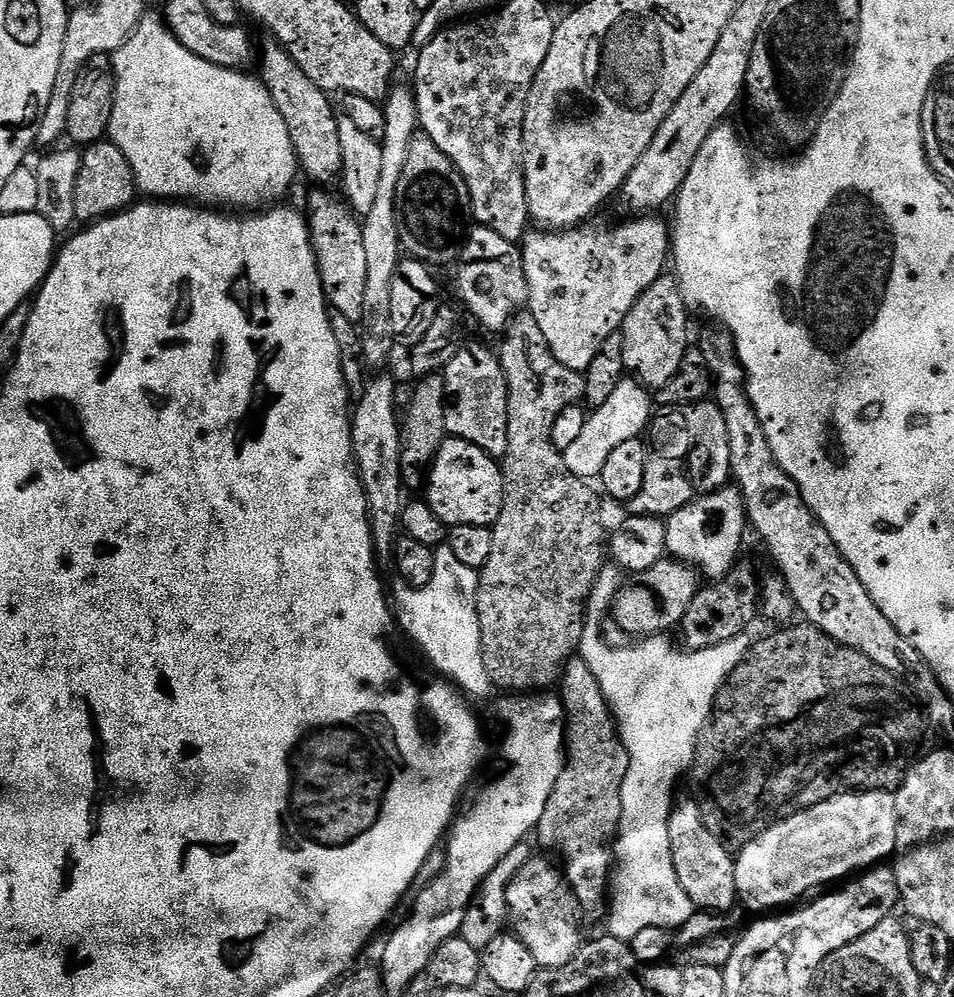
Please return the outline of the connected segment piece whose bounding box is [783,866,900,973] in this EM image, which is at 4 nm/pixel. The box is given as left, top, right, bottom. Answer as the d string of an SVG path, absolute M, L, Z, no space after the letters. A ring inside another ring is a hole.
M888 866L873 867L843 886L827 894L817 895L815 899L808 902L813 904L805 903L803 906L793 907L783 913L788 919L788 932L792 932L790 942L796 946L796 952L798 952L800 972L814 970L819 973L822 962L830 954L862 938L866 930L874 930L878 922L882 922L897 911L895 908L898 908L900 892L896 888L896 873L891 867L884 867Z

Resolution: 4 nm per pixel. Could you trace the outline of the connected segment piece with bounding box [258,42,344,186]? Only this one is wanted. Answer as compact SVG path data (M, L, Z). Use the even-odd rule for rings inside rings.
M268 42L265 48L263 45L258 56L258 68L259 64L259 79L266 86L270 98L274 98L274 106L278 106L278 114L282 114L282 119L286 122L286 130L290 130L290 142L294 142L299 171L303 175L305 172L316 183L316 186L328 186L328 183L335 176L337 179L344 170L342 166L342 144L338 142L338 112L337 109L336 112L332 109L332 104L328 101L331 100L329 93L323 92L318 86L314 86L314 82L310 82L310 78L306 78L302 66L298 66L294 62L294 58L290 58L290 54L275 42Z

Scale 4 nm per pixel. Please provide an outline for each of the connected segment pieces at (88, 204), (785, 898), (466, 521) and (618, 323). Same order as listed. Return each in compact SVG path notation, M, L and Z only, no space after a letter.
M105 138L83 149L77 185L74 186L74 214L81 225L87 226L105 216L115 216L117 212L131 208L137 196L136 179L130 162L116 144Z
M845 790L813 808L785 816L739 849L735 857L736 894L741 905L756 912L752 914L784 910L887 861L884 859L895 851L895 795Z
M445 438L426 472L426 502L449 526L491 526L502 510L504 473L493 457L465 440Z
M644 214L639 218L628 218L632 220L626 221L625 224L616 224L613 228L595 228L592 222L585 222L575 228L566 228L563 230L529 230L524 233L522 241L524 281L528 287L526 308L534 318L534 322L538 322L538 330L552 351L552 360L562 362L562 366L566 366L575 372L581 374L587 372L590 362L594 362L594 357L597 356L598 350L602 350L602 342L606 342L606 338L610 338L610 334L623 329L626 314L630 314L634 302L638 302L640 295L650 286L654 286L654 282L659 276L665 275L666 268L664 268L664 263L669 263L670 260L670 228L667 223L663 224L662 221L655 220L656 218L655 215Z

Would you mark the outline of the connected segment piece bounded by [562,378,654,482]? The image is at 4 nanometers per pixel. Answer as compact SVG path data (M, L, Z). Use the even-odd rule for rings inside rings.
M631 378L620 380L618 386L614 386L614 394L585 419L582 435L562 450L570 474L585 482L595 481L602 474L602 466L606 466L606 458L610 458L610 450L622 446L622 442L637 439L647 429L653 415L654 400L649 389Z

